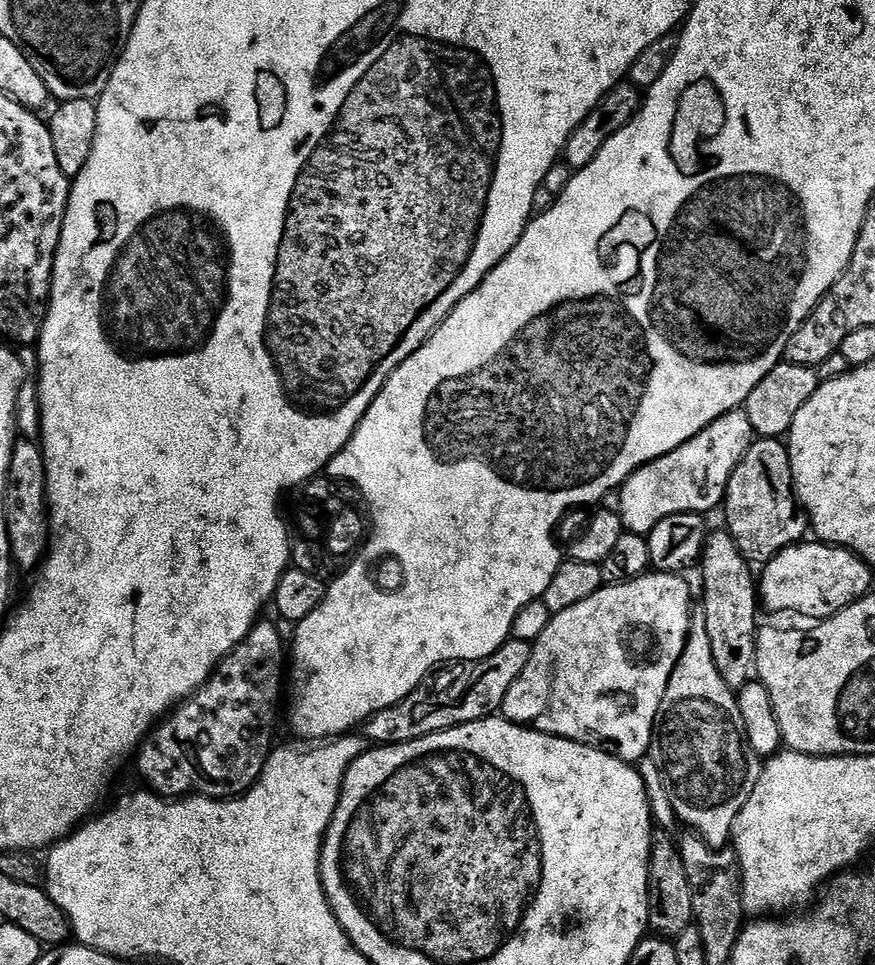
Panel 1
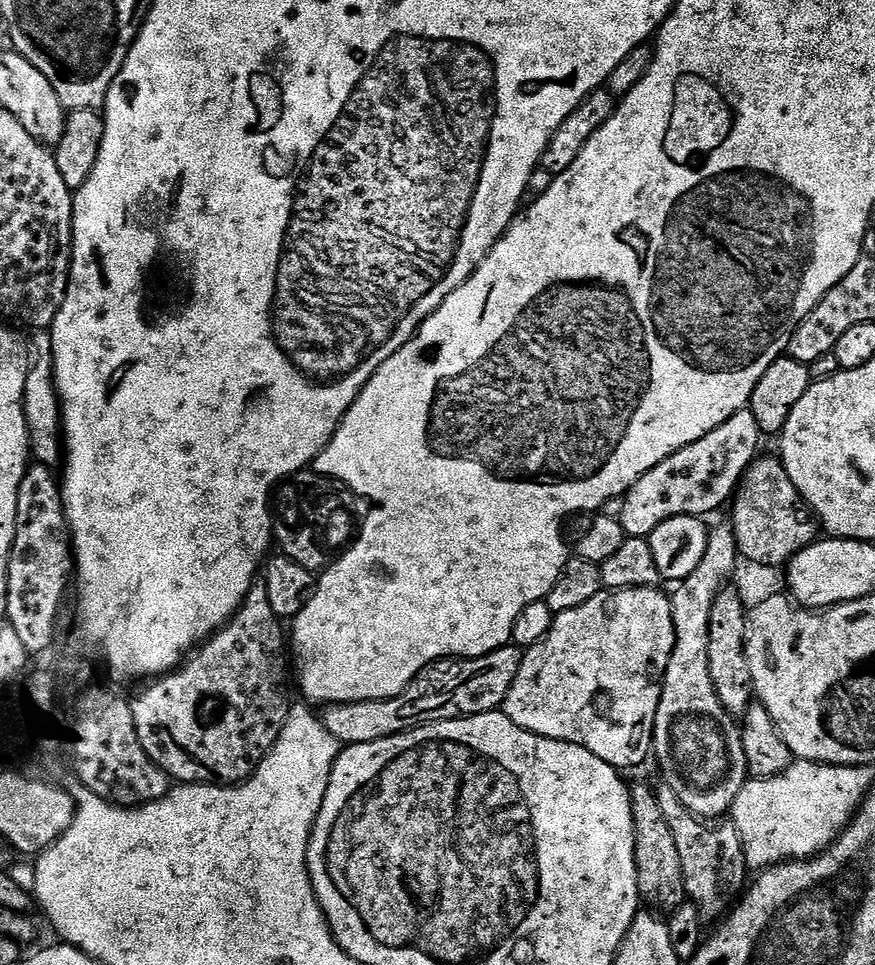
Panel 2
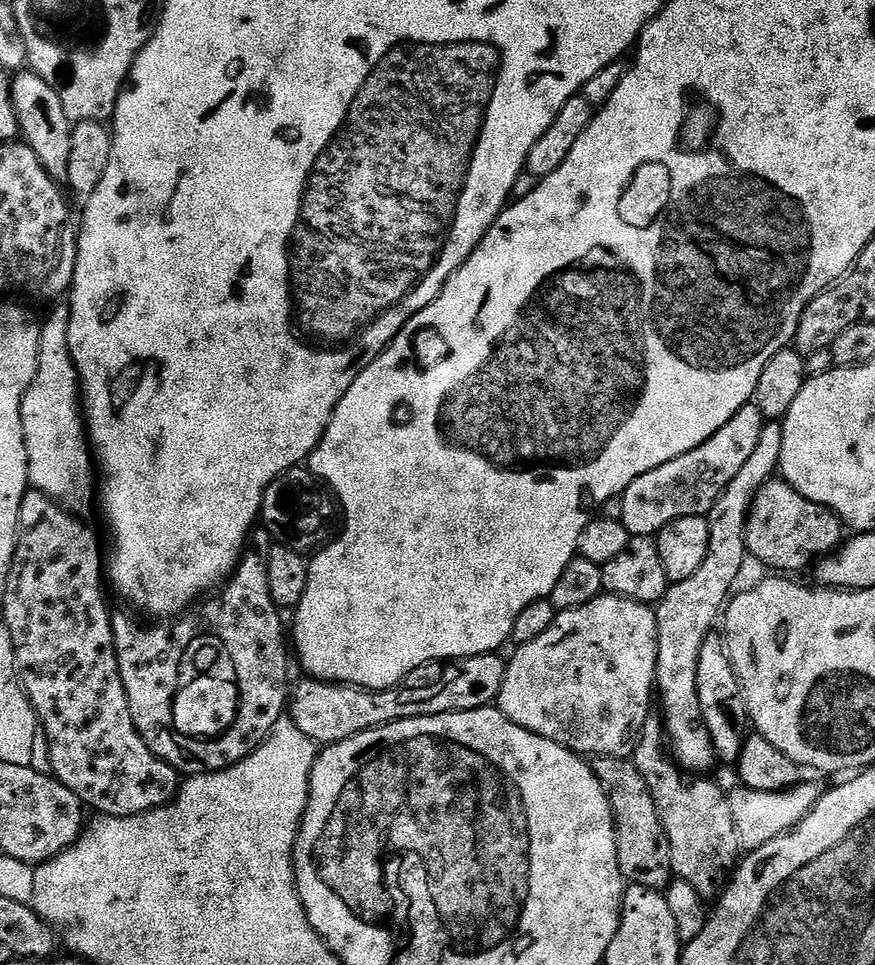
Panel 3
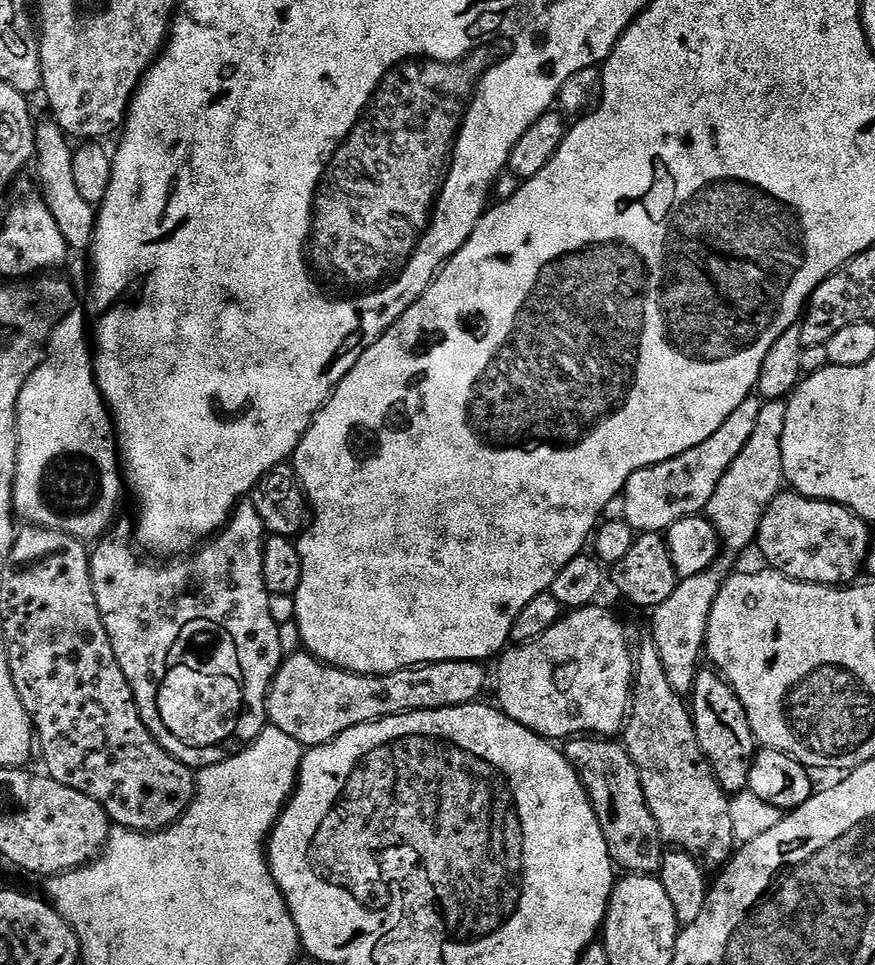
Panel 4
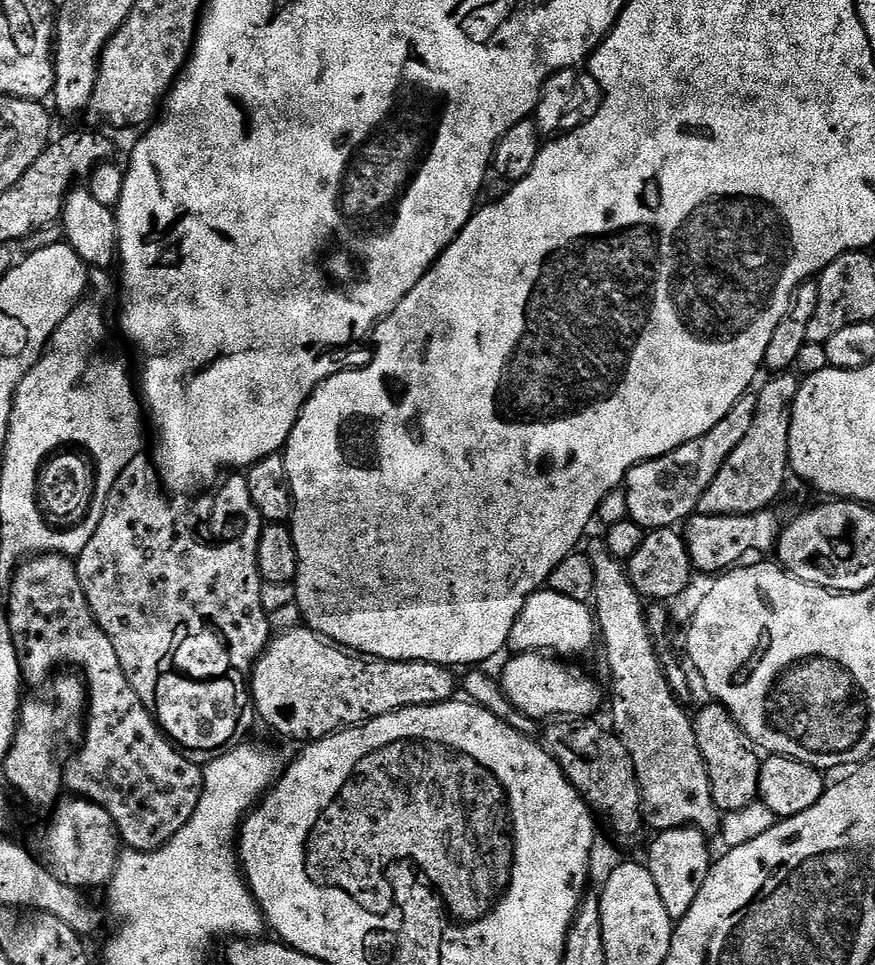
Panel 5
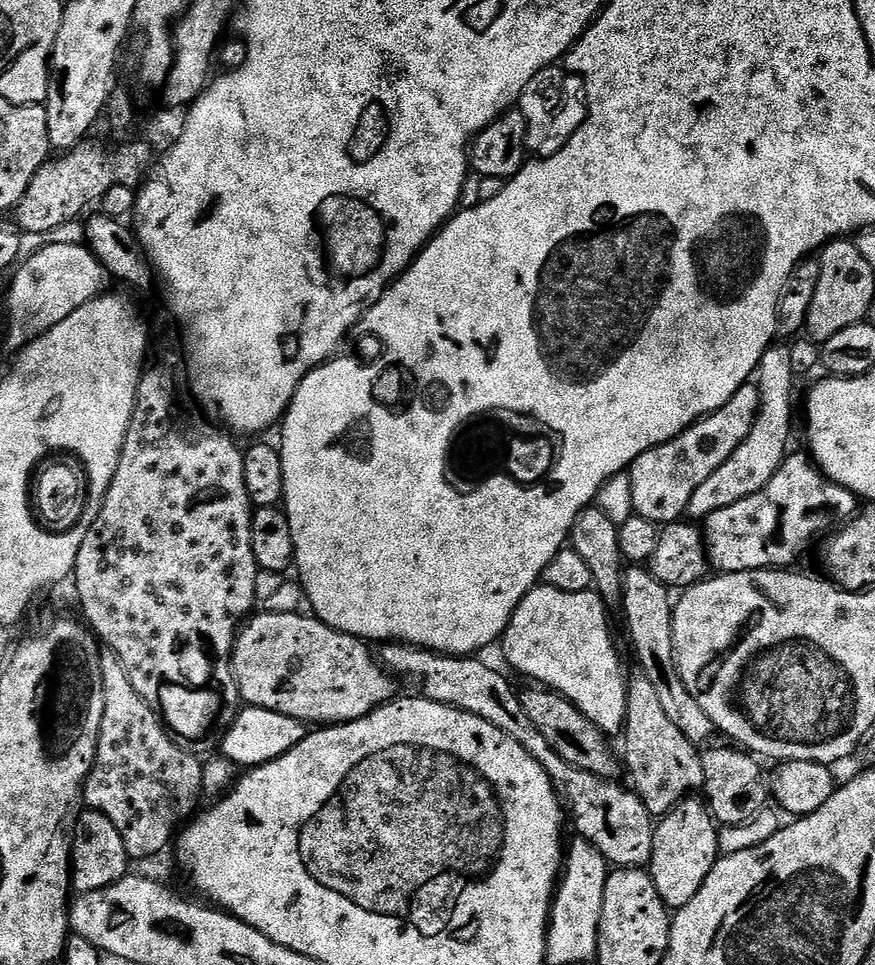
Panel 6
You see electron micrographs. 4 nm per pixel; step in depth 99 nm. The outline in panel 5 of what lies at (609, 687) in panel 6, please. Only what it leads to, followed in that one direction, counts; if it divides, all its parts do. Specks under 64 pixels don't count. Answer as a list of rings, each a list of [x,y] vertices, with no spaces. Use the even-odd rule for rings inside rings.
[[[541,590],[532,595],[526,602],[526,606],[522,606],[522,614],[518,614],[518,618],[514,622],[514,630],[510,630],[508,648],[516,654],[521,652],[543,652],[545,654],[555,654],[560,658],[576,658],[572,656],[580,656],[583,652],[590,651],[592,643],[597,643],[597,640],[598,625],[593,609],[588,604],[574,602],[574,598],[566,598],[566,594]]]

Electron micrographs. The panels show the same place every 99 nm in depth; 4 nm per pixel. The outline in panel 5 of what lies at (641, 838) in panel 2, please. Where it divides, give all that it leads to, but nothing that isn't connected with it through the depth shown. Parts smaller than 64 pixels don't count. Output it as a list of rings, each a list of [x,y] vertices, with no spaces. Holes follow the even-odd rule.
[[[556,718],[545,723],[542,743],[548,752],[558,762],[558,766],[566,774],[569,782],[579,790],[580,797],[591,807],[593,813],[601,821],[609,820],[612,823],[612,836],[624,848],[632,848],[640,840],[640,835],[646,832],[646,817],[640,799],[640,783],[638,774],[634,770],[634,758],[626,750],[615,731],[595,724],[592,718]]]

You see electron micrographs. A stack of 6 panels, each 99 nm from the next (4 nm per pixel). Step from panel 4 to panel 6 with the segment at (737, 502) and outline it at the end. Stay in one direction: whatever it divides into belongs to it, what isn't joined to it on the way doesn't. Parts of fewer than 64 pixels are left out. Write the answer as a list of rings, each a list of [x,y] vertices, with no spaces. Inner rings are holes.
[[[784,342],[773,343],[772,347],[764,351],[756,370],[754,383],[760,392],[760,405],[754,426],[750,434],[746,434],[742,446],[738,446],[738,450],[734,450],[734,454],[730,454],[730,458],[726,458],[726,462],[722,462],[722,466],[718,466],[718,470],[714,470],[714,474],[710,474],[710,478],[698,486],[698,490],[694,490],[694,498],[690,498],[687,511],[693,521],[702,522],[714,514],[714,510],[734,506],[734,502],[742,502],[742,498],[758,494],[758,490],[762,490],[766,482],[778,474],[785,456],[789,455],[788,443],[792,440],[792,391],[796,388],[798,377],[792,365],[791,347],[787,343],[780,343]]]

